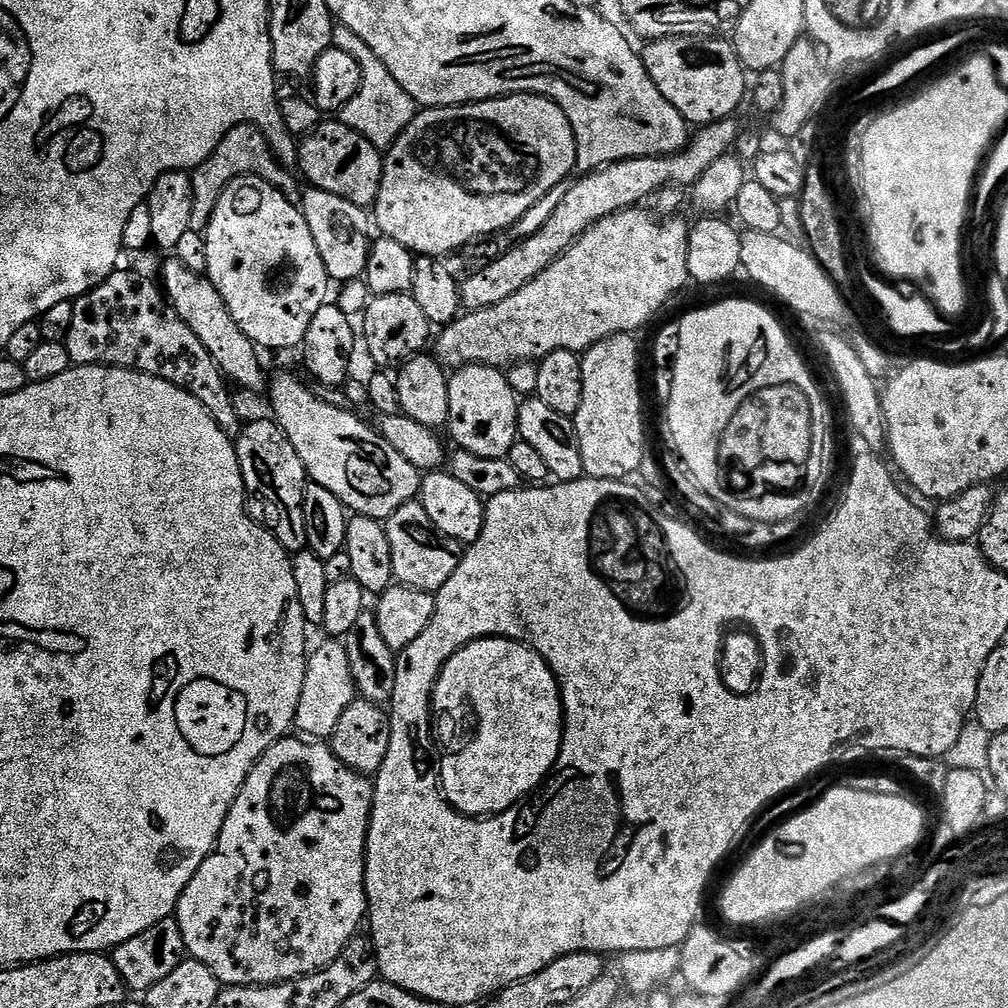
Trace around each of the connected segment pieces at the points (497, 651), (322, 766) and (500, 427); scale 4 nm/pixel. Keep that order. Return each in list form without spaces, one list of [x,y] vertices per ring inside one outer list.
[[[491,636],[485,640],[475,640],[458,650],[448,659],[446,666],[440,671],[436,685],[432,691],[432,719],[434,732],[438,737],[438,748],[444,753],[438,756],[438,783],[444,799],[460,813],[469,818],[487,818],[499,812],[513,808],[525,798],[533,795],[553,775],[556,759],[564,741],[564,703],[560,697],[560,687],[550,670],[550,666],[533,648],[520,643],[519,640],[507,640],[504,636]]]
[[[285,738],[279,740],[278,743],[274,746],[270,746],[260,755],[260,759],[257,760],[256,765],[252,768],[252,773],[246,778],[246,782],[242,786],[242,790],[238,794],[234,806],[230,806],[230,814],[226,814],[226,822],[218,834],[215,848],[212,849],[211,854],[202,862],[202,866],[198,866],[194,878],[190,878],[186,890],[180,895],[179,902],[176,903],[174,919],[178,922],[178,926],[182,930],[182,938],[184,939],[184,947],[187,955],[191,957],[191,959],[202,962],[202,966],[206,966],[206,970],[210,970],[210,974],[214,974],[214,978],[218,978],[221,985],[229,988],[262,988],[266,984],[281,984],[283,980],[297,980],[303,976],[320,972],[326,966],[330,966],[330,962],[334,962],[338,958],[338,954],[342,954],[342,950],[352,941],[352,937],[361,931],[362,925],[365,923],[368,915],[368,895],[364,889],[364,855],[366,854],[366,842],[368,841],[368,823],[370,822],[370,814],[372,813],[373,781],[369,779],[367,775],[347,768],[347,766],[332,753],[332,749],[327,743],[309,742],[304,738],[292,739],[293,738]]]
[[[467,364],[465,368],[455,369],[448,382],[450,394],[450,410],[446,432],[452,435],[453,445],[462,450],[470,450],[470,454],[478,454],[478,458],[505,458],[510,446],[518,438],[518,394],[510,386],[507,375],[499,368],[492,368],[488,364]]]

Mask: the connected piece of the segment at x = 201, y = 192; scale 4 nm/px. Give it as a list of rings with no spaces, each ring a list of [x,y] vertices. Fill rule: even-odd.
[[[239,124],[231,128],[226,138],[218,142],[214,154],[210,154],[210,158],[206,158],[206,162],[199,164],[191,173],[194,186],[194,214],[190,214],[190,232],[207,232],[208,223],[214,214],[216,203],[220,201],[220,195],[231,180],[236,180],[240,176],[262,178],[279,190],[291,204],[299,205],[302,200],[301,181],[296,181],[284,168],[287,167],[272,153],[272,147],[264,137],[263,130],[255,124]]]

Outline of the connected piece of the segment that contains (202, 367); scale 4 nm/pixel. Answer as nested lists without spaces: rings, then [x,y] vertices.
[[[117,270],[85,296],[79,296],[74,301],[74,322],[70,322],[70,334],[66,341],[73,365],[102,364],[105,367],[131,368],[147,376],[162,378],[198,398],[198,402],[206,406],[224,433],[233,438],[239,437],[242,419],[236,413],[236,404],[232,401],[233,389],[221,372],[219,362],[210,354],[210,350],[206,350],[206,346],[202,346],[202,342],[198,342],[198,334],[194,334],[194,330],[190,330],[190,326],[178,318],[161,285],[153,280],[147,280],[136,272]]]

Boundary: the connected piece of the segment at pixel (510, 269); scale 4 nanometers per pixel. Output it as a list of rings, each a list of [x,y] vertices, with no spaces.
[[[735,119],[719,120],[713,124],[703,125],[699,129],[700,132],[689,139],[688,145],[684,147],[683,152],[678,152],[670,156],[643,156],[637,160],[620,160],[616,164],[607,164],[605,168],[597,168],[594,172],[583,173],[579,177],[577,184],[574,182],[568,184],[568,193],[566,198],[562,198],[562,202],[558,202],[558,210],[554,210],[554,214],[550,214],[546,226],[542,226],[542,230],[538,230],[538,234],[534,234],[530,238],[513,243],[509,252],[501,254],[497,260],[489,262],[485,268],[477,270],[473,276],[468,276],[462,280],[460,284],[460,302],[465,309],[475,310],[478,308],[489,308],[498,302],[502,302],[502,298],[510,298],[510,294],[518,294],[518,290],[522,290],[522,286],[526,286],[526,282],[530,282],[534,278],[538,278],[538,274],[542,274],[546,270],[546,266],[550,266],[562,255],[564,251],[575,242],[582,233],[590,226],[594,226],[594,222],[598,222],[602,218],[606,218],[610,214],[614,214],[623,208],[635,208],[654,190],[666,188],[669,186],[687,186],[695,185],[696,179],[702,175],[711,164],[718,162],[718,158],[729,155],[735,149],[736,142],[740,138],[742,131],[741,125],[736,125]]]

